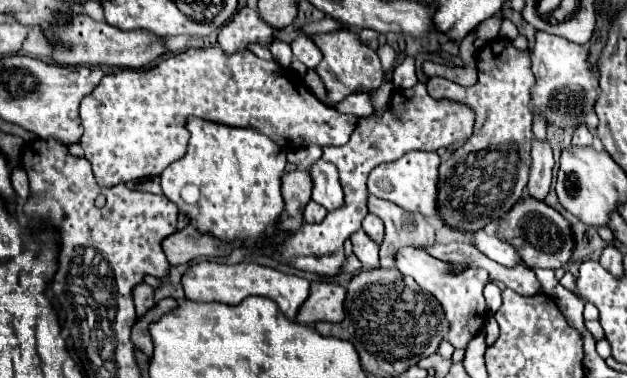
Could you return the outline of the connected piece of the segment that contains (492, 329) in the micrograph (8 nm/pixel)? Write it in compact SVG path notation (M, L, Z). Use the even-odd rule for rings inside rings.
M493 314L488 317L485 325L485 330L487 334L485 342L487 346L490 346L496 341L499 336L499 326Z

